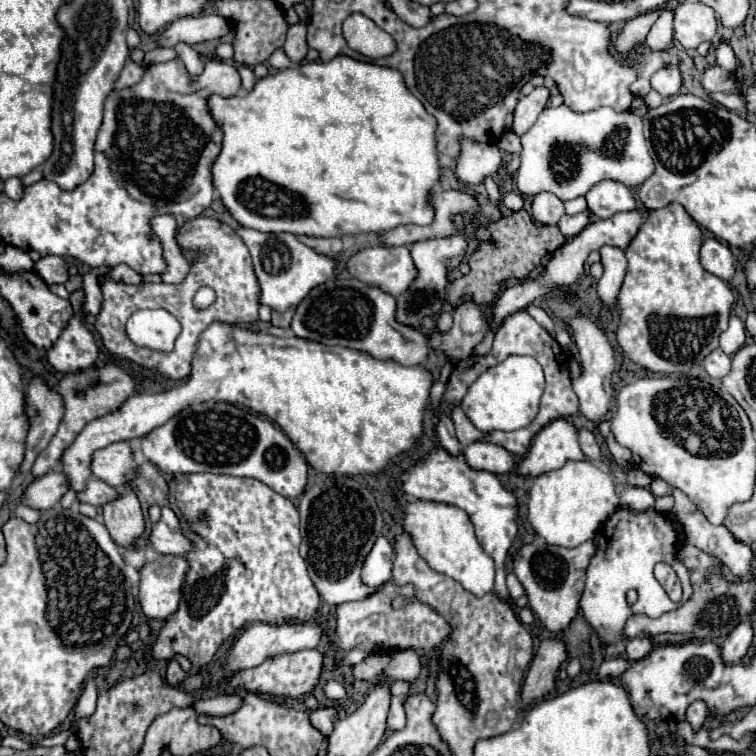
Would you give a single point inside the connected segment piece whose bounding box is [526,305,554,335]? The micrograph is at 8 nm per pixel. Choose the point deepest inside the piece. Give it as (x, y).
(538, 313)

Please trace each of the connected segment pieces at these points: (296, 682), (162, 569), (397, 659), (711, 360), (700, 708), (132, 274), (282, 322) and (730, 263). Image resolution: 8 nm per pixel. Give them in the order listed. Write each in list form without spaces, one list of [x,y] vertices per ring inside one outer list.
[[[302,649],[298,653],[282,653],[276,657],[268,657],[262,665],[252,669],[240,669],[232,675],[230,681],[226,681],[228,687],[240,687],[252,693],[268,693],[272,697],[302,697],[310,695],[318,683],[324,667],[324,653],[318,649]]]
[[[160,555],[140,569],[138,601],[146,617],[166,619],[178,609],[184,573],[186,559],[176,555]]]
[[[402,649],[398,651],[388,667],[384,669],[386,679],[404,679],[404,681],[414,681],[420,675],[420,655],[416,649]]]
[[[722,349],[712,351],[712,353],[704,359],[704,369],[708,371],[710,377],[722,379],[722,377],[726,377],[726,375],[730,373],[730,369],[732,369],[732,359],[730,359]]]
[[[694,701],[688,711],[686,711],[686,719],[688,723],[692,725],[694,733],[698,733],[706,721],[706,715],[708,715],[708,709],[706,709],[706,703],[704,701]]]
[[[116,265],[116,267],[108,273],[108,277],[110,277],[110,279],[118,279],[118,281],[128,283],[128,285],[138,285],[138,283],[142,283],[142,275],[136,273],[136,271],[134,271],[132,267],[128,267],[128,265]]]
[[[290,307],[286,311],[272,311],[272,325],[280,325],[280,327],[288,327],[292,321],[296,307]]]
[[[714,237],[704,239],[702,249],[700,249],[700,263],[706,271],[710,271],[712,275],[716,275],[724,281],[730,281],[736,271],[734,257],[732,257],[728,245],[724,245],[722,241],[718,241]]]

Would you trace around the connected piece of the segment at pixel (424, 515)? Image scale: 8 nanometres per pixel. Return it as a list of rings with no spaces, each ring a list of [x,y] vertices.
[[[412,501],[404,509],[404,531],[412,537],[426,563],[444,575],[450,575],[474,595],[486,595],[494,589],[494,559],[476,539],[470,517],[460,507],[436,501]]]

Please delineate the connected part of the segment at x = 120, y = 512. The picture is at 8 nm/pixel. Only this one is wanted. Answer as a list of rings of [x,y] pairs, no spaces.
[[[130,483],[122,487],[122,493],[114,501],[102,505],[102,513],[104,513],[104,525],[118,545],[128,547],[136,537],[144,533],[144,517],[140,501]]]

